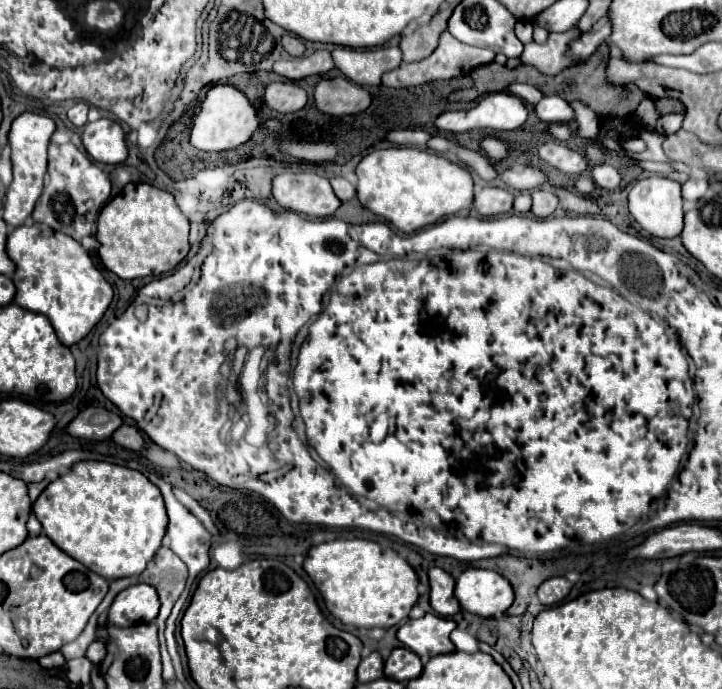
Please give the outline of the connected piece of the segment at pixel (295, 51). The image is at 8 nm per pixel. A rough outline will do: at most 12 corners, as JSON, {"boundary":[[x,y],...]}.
{"boundary":[[293,33],[283,35],[283,47],[293,57],[301,57],[305,43]]}

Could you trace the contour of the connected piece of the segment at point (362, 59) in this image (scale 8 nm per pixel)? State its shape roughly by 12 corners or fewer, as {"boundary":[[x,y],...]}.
{"boundary":[[399,47],[349,51],[335,67],[357,85],[379,85],[401,63]]}

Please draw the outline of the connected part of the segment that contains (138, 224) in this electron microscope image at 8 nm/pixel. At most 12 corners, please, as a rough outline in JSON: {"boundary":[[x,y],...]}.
{"boundary":[[129,183],[99,213],[103,265],[163,275],[189,253],[169,191]]}

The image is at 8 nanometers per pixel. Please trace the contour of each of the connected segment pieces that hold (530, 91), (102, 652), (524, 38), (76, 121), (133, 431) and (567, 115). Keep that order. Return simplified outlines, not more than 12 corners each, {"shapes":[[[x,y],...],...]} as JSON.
{"shapes":[[[513,83],[509,87],[513,95],[529,105],[543,97],[539,89],[531,85]],[[95,640],[88,647],[86,657],[99,664],[106,655],[106,646]],[[518,21],[515,34],[523,44],[533,40],[531,22]],[[75,103],[67,117],[75,127],[87,123],[87,103]],[[123,425],[115,431],[113,441],[139,451],[145,445],[137,427]],[[543,97],[535,105],[545,123],[575,119],[569,103],[561,97]]]}

